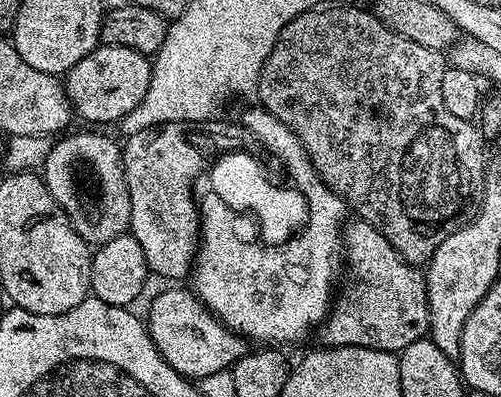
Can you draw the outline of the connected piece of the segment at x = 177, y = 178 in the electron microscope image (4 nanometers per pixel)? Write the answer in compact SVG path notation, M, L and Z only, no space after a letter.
M161 125L125 138L121 157L130 191L129 230L146 255L149 270L155 276L169 277L172 283L179 282L179 277L187 278L200 243L200 210L197 198L192 198L192 184L197 180L196 153L180 141L180 133Z

